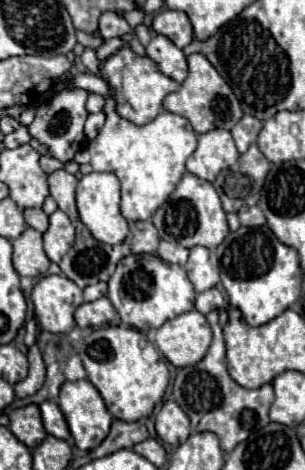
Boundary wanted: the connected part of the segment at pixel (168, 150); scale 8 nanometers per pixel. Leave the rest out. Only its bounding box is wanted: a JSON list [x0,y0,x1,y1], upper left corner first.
[90,98,198,222]

